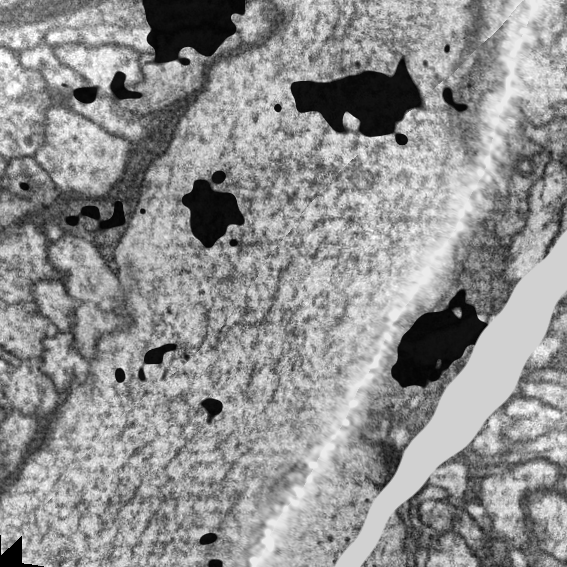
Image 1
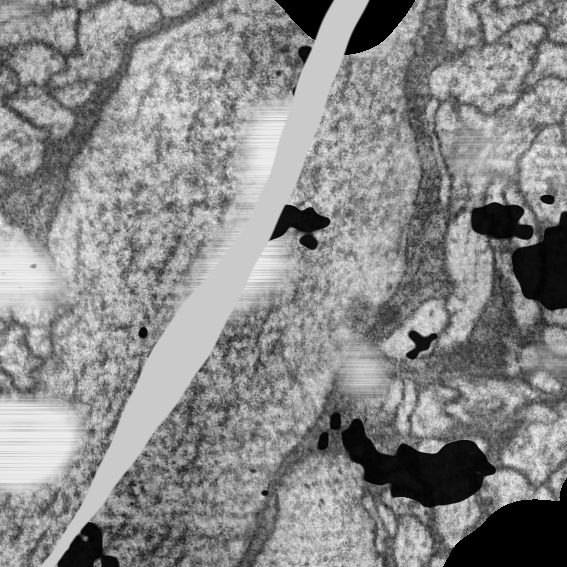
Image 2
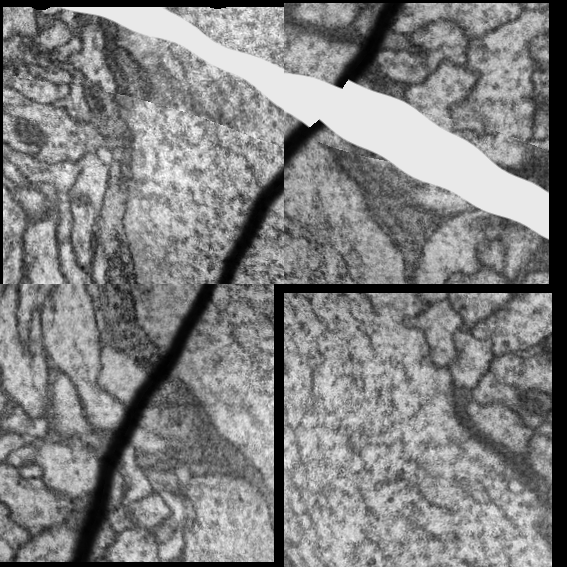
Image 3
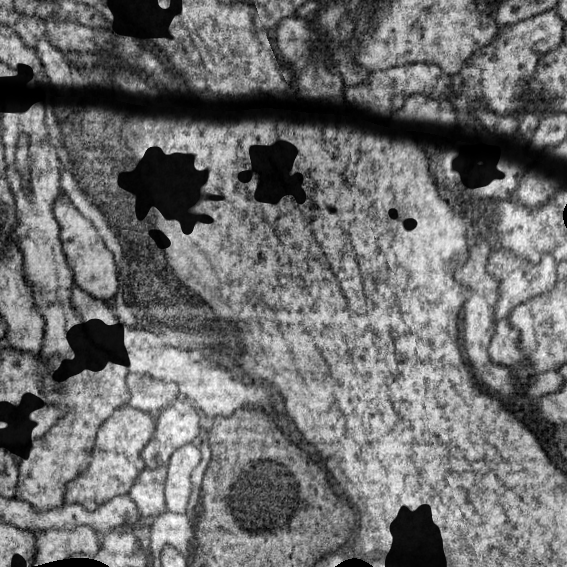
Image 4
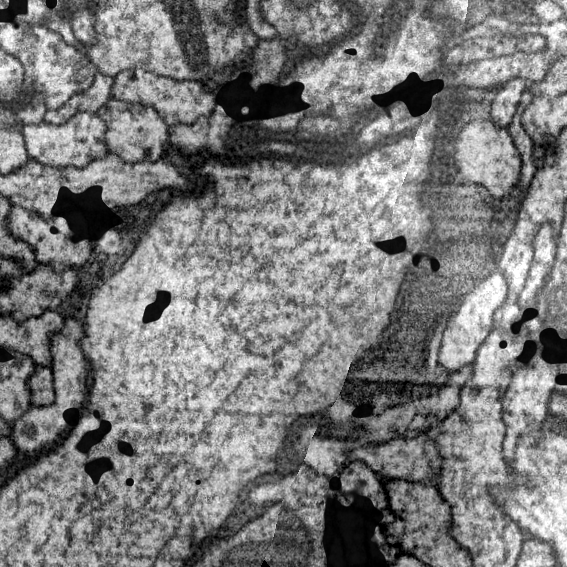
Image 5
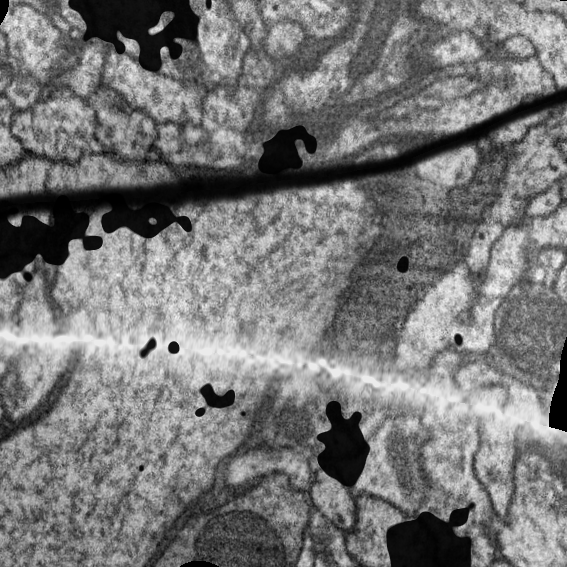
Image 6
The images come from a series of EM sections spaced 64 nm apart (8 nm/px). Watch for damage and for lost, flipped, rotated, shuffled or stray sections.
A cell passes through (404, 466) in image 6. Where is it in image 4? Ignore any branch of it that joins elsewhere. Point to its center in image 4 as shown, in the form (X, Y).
(145, 394)

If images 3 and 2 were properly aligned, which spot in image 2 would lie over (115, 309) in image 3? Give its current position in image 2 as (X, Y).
(422, 254)

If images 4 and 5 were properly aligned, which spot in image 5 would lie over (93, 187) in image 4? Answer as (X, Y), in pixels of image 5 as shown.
(467, 274)

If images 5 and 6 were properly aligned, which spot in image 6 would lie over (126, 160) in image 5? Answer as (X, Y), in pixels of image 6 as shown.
(114, 159)

